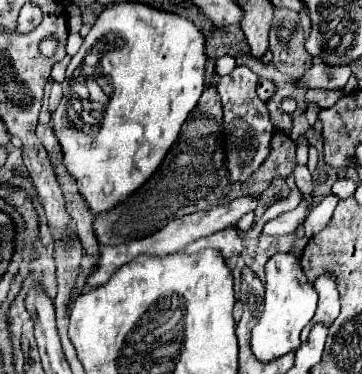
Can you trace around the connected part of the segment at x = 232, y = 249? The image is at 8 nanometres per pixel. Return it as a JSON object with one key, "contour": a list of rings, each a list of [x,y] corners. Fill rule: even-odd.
{"contour":[[[230,226],[230,228],[224,228],[220,232],[214,232],[212,236],[206,236],[206,238],[200,238],[196,242],[192,242],[186,252],[192,254],[192,252],[198,252],[198,250],[204,250],[204,248],[216,248],[222,252],[222,256],[226,260],[230,258],[236,258],[240,256],[244,244],[242,244],[242,236],[240,236],[240,230],[236,226]]]}

